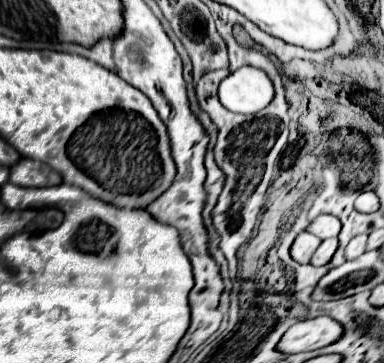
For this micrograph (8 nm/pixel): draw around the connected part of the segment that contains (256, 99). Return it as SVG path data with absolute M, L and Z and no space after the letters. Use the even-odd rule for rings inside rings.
M252 66L228 74L218 86L220 104L236 114L254 114L270 104L274 86L268 76Z

